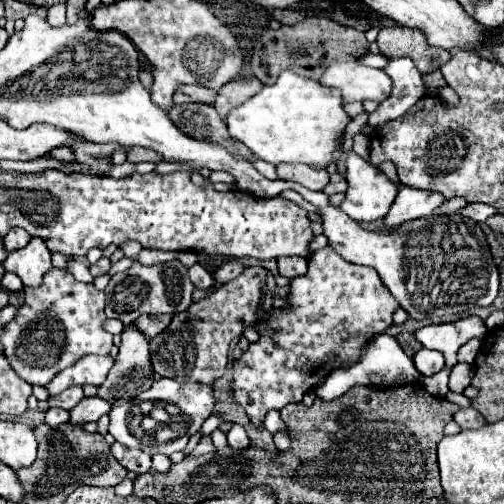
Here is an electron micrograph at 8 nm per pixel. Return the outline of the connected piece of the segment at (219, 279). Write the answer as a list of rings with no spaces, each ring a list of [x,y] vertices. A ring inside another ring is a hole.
[[[227,262],[227,264],[223,264],[215,270],[213,278],[215,278],[217,284],[225,284],[225,282],[237,278],[241,272],[243,272],[243,266],[239,262]]]

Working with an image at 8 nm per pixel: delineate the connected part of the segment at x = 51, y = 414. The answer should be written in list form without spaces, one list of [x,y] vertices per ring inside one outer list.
[[[49,408],[47,410],[47,416],[45,416],[45,422],[49,426],[59,426],[63,422],[69,420],[69,412],[67,410],[59,410],[59,408]]]

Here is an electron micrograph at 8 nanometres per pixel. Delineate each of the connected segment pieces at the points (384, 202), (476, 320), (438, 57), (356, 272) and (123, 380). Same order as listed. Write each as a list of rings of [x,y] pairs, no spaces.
[[[353,148],[345,152],[345,168],[347,168],[345,178],[347,178],[349,188],[345,192],[345,200],[339,208],[357,222],[375,222],[375,220],[383,218],[389,212],[389,206],[393,204],[393,200],[397,196],[395,184],[379,168],[365,162]]]
[[[467,316],[457,322],[447,322],[447,324],[431,324],[423,326],[415,332],[415,338],[431,350],[439,350],[445,356],[447,366],[455,366],[455,354],[457,350],[473,340],[473,338],[485,338],[487,326],[479,316]]]
[[[403,26],[381,28],[377,44],[381,54],[387,58],[401,58],[401,56],[411,58],[419,72],[433,72],[451,58],[451,52],[431,46],[425,34],[415,28],[403,28]]]
[[[331,246],[313,252],[309,256],[307,274],[291,280],[289,306],[291,314],[287,314],[287,310],[273,310],[271,318],[261,320],[259,342],[253,342],[233,364],[233,396],[247,410],[253,424],[261,424],[269,410],[281,410],[291,402],[301,402],[303,394],[317,388],[331,370],[355,362],[361,346],[367,344],[371,336],[381,334],[391,324],[393,312],[399,308],[397,300],[383,286],[377,270],[343,260]]]
[[[131,324],[121,332],[119,356],[117,356],[107,380],[99,386],[99,396],[109,400],[113,406],[119,406],[119,404],[135,398],[135,394],[147,390],[151,384],[153,384],[153,366],[151,366],[151,356],[149,356],[149,338],[141,330],[137,330],[135,324]]]

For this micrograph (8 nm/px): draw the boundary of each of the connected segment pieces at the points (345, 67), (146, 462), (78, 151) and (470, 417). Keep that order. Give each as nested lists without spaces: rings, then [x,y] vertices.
[[[331,62],[319,82],[341,90],[343,102],[383,102],[391,94],[391,78],[383,70],[359,62]]]
[[[113,442],[111,446],[111,452],[113,456],[119,460],[119,464],[127,470],[133,470],[137,474],[141,472],[149,472],[151,470],[151,456],[143,450],[137,450],[137,448],[127,448],[119,442]]]
[[[79,142],[79,146],[71,146],[75,160],[81,164],[87,164],[94,173],[105,173],[110,170],[111,154],[119,148],[117,144],[91,144],[91,142]]]
[[[459,408],[453,414],[453,420],[461,428],[481,428],[481,426],[485,426],[485,418],[475,408]]]

